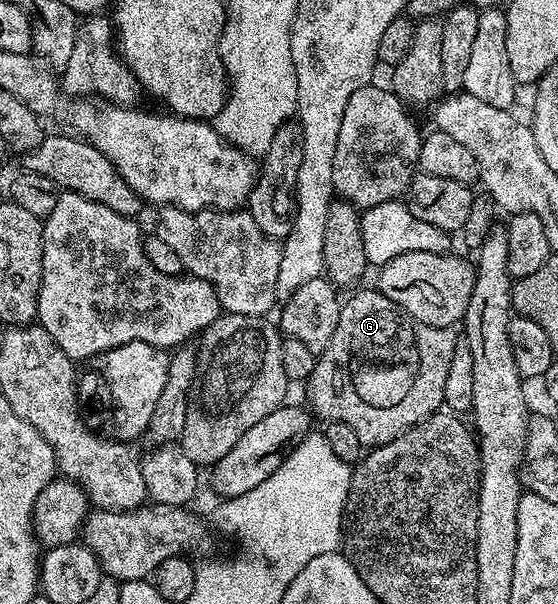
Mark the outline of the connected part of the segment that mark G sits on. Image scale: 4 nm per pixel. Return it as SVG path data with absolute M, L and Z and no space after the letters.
M363 289L356 291L361 293L354 294L340 306L333 338L317 356L314 371L307 379L307 404L319 420L321 417L321 422L346 423L354 435L358 435L361 446L375 447L398 439L398 435L413 429L444 405L446 374L450 371L450 358L454 356L458 333L452 327L414 321L397 309L393 301L386 299L379 289Z

